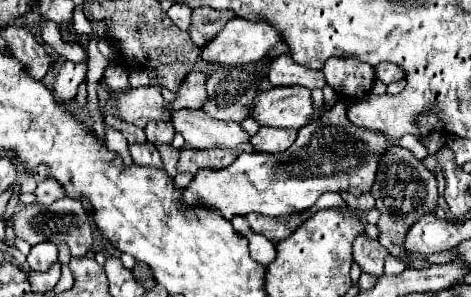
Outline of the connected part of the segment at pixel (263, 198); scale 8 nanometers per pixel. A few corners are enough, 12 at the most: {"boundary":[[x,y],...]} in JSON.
{"boundary":[[339,102],[277,154],[241,152],[181,190],[227,220],[371,190],[389,146]]}

